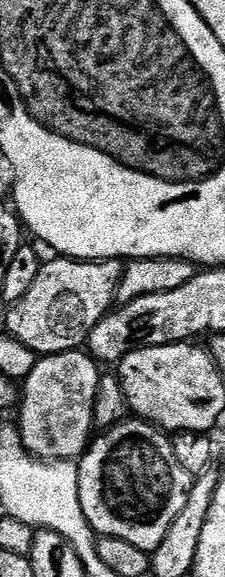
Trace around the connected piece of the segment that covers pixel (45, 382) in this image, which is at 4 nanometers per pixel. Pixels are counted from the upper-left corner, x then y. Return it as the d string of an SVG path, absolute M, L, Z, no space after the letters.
M81 349L38 358L35 369L22 382L21 415L17 421L21 440L30 455L73 461L85 453L94 430L95 393L101 376L100 364Z

